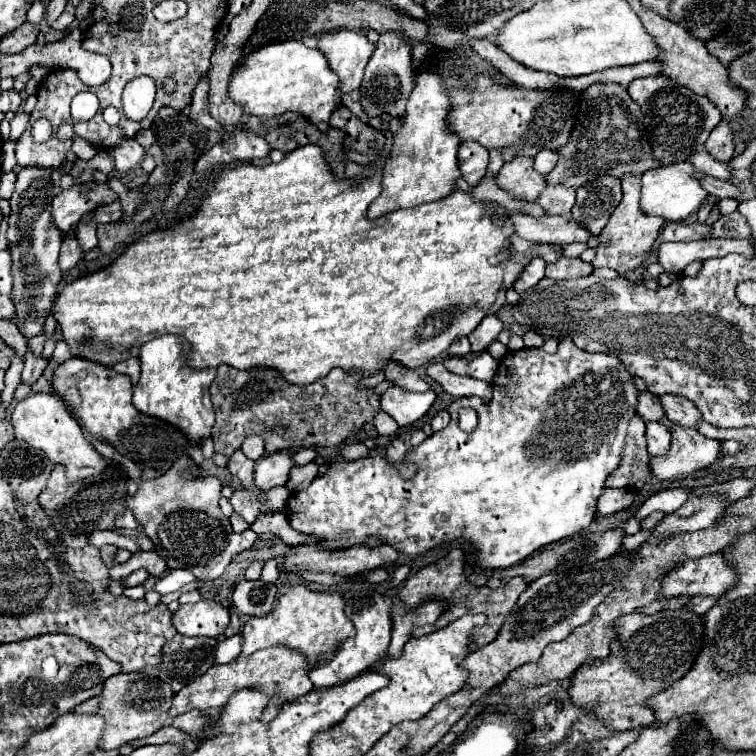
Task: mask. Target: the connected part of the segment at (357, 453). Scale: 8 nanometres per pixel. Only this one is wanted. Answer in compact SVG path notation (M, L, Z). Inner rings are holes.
M352 443L352 445L344 445L342 449L338 449L338 455L342 459L348 459L348 461L354 461L354 459L360 459L360 457L366 457L370 451L366 445L362 443Z

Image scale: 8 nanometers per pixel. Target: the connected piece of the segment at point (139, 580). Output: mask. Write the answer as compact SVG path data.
M138 569L138 571L132 571L132 573L122 581L122 585L124 585L124 587L136 587L136 585L144 585L146 579L148 579L146 569Z

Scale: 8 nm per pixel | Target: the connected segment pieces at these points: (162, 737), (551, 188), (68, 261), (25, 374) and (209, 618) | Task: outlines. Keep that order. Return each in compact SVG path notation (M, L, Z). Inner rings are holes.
M168 726L158 730L148 737L135 739L132 743L137 747L149 744L164 744L168 742L172 744L183 743L186 744L184 745L184 751L188 753L188 751L194 751L194 747L196 747L195 741L196 740L193 737L185 734L179 729L173 726Z
M548 185L542 195L538 197L538 203L542 205L542 209L550 215L560 215L564 219L572 219L570 215L570 209L574 205L574 199L576 199L576 193L574 189L570 187L564 187L564 185Z
M68 231L64 235L64 241L62 241L62 251L60 251L60 269L62 271L68 271L72 269L80 259L84 257L84 251L82 247L78 245L76 241L76 235L72 235L72 231Z
M28 351L26 361L24 361L24 371L22 371L22 383L34 385L38 381L38 377L44 373L44 369L46 369L46 359L36 359Z
M198 601L194 605L180 605L174 615L174 627L178 633L194 637L220 637L230 623L228 609L214 601Z

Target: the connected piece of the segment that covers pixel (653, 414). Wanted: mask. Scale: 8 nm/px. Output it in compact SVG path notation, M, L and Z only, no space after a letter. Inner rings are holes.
M638 393L638 415L644 421L660 421L664 417L660 399L652 393Z

